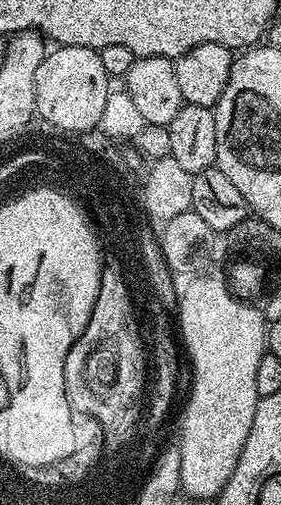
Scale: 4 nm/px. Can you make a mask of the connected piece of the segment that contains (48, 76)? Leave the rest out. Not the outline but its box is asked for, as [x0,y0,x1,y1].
[34,45,110,134]

